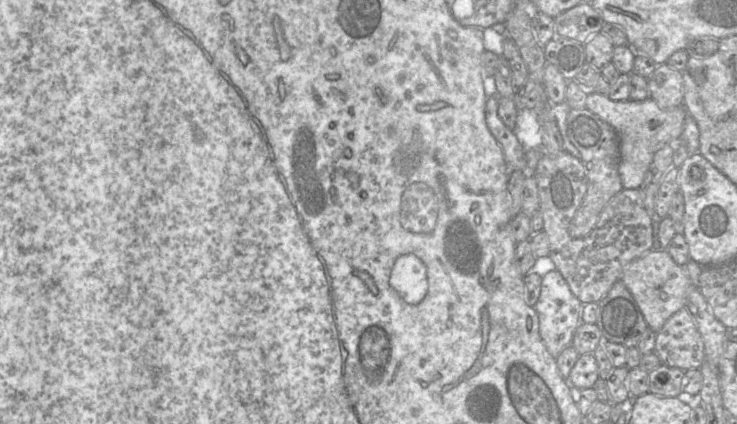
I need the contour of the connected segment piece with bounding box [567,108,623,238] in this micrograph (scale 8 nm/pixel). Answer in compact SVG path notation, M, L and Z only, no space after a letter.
M587 108L570 110L567 116L567 133L581 155L588 182L584 199L568 228L573 238L581 238L594 228L607 202L623 189L619 175L620 141L613 127Z

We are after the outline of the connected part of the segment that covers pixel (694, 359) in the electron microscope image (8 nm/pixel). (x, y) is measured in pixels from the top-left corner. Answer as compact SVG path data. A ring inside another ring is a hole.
M686 307L669 317L656 333L654 353L669 367L684 371L701 367L706 359L704 342Z

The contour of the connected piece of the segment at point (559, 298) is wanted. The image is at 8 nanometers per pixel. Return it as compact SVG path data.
M558 270L550 271L542 277L541 291L533 307L539 319L539 333L549 353L556 359L569 345L575 330L581 325L583 304L572 293L566 280Z

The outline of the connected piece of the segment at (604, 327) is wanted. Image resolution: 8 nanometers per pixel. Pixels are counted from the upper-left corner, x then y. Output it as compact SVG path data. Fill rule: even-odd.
M620 280L598 302L595 324L607 341L626 348L637 347L648 328L635 299Z

